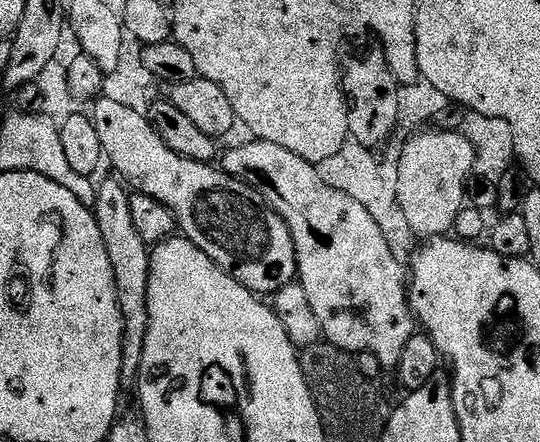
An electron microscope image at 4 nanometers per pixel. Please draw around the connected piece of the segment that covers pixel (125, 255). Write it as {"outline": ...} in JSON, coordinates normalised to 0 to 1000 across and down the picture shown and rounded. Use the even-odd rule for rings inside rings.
{"outline":[[[220,407],[200,410],[183,421],[174,446],[174,480],[200,552],[207,602],[215,613],[215,647],[222,654],[222,690],[230,697],[230,833],[239,846],[259,839],[259,814],[267,801],[267,769],[274,756],[274,647],[281,624],[281,584],[276,548],[267,543],[250,511],[244,484],[244,448],[239,432],[220,419]],[[276,561],[276,563],[274,563]]]}

